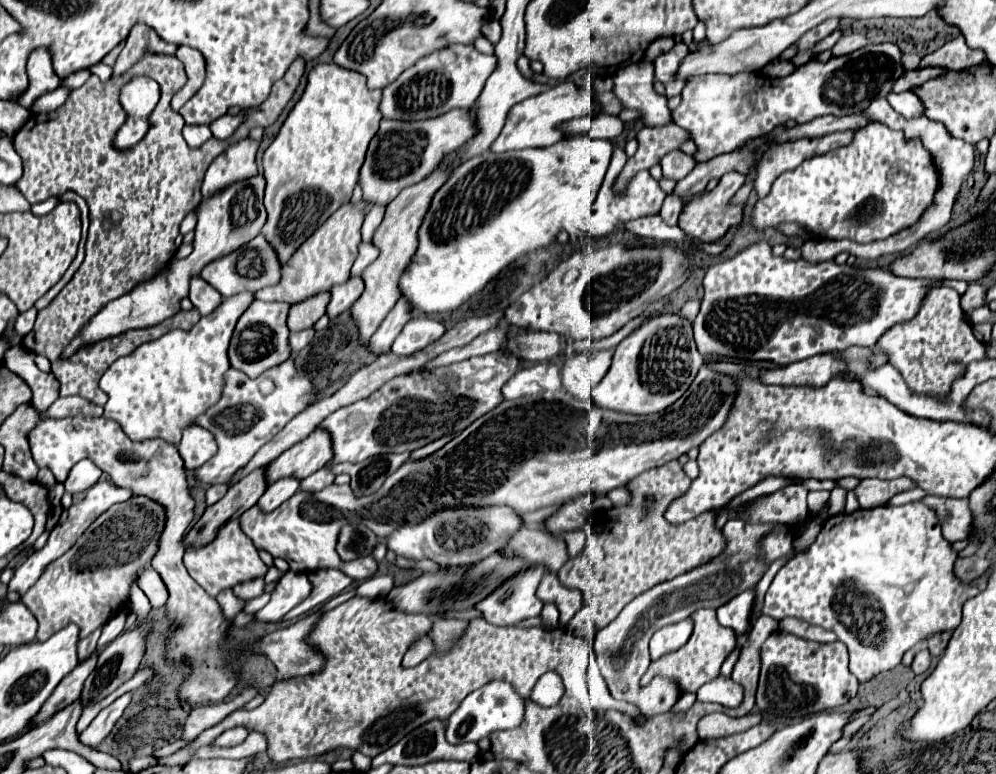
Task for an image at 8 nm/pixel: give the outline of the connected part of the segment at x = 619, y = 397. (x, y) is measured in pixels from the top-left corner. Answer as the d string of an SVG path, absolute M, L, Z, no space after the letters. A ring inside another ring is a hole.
M668 312L668 314L656 316L648 322L644 322L638 330L634 330L628 338L624 338L616 346L610 370L606 372L602 382L596 388L592 388L592 400L598 408L616 410L616 412L622 412L622 414L662 412L664 408L674 404L688 390L688 386L696 378L702 364L704 364L704 358L700 356L700 352L694 344L690 322L686 318L682 318L680 314L676 314L676 312Z

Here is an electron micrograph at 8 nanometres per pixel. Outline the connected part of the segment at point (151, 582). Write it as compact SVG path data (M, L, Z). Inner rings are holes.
M148 566L148 568L140 574L138 586L140 586L140 588L144 590L144 594L148 596L152 608L162 608L162 606L166 604L166 600L168 600L166 584L162 582L160 574L158 574L152 566Z

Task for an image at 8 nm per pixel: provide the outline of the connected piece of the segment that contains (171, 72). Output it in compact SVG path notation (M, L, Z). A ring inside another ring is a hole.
M162 54L142 58L132 66L132 70L106 84L92 74L84 86L70 92L68 100L54 110L54 114L32 114L24 128L14 136L14 148L24 160L24 174L16 186L20 192L24 192L30 204L42 202L48 196L62 196L66 190L74 190L88 202L90 208L90 234L82 266L62 288L62 292L48 304L48 308L38 312L32 332L22 338L22 346L26 350L38 352L54 362L54 374L60 382L60 396L82 396L104 406L106 394L98 388L98 380L114 360L134 352L142 342L160 338L172 328L190 330L200 320L200 312L196 308L188 312L180 310L166 322L152 328L128 330L124 334L104 338L98 344L80 346L72 358L62 358L64 348L96 316L96 312L100 312L110 300L128 294L138 282L156 276L156 272L170 262L176 252L174 238L180 234L180 222L188 210L200 202L200 184L210 162L220 156L228 144L244 140L252 128L266 128L274 124L300 82L304 62L306 60L302 56L296 58L284 78L272 86L268 100L260 106L244 110L246 120L230 138L218 140L212 136L202 144L202 150L194 150L186 144L182 136L184 120L170 108L172 96L186 84L184 66L176 56ZM137 76L154 78L160 84L162 96L148 118L150 130L144 140L128 152L118 152L112 146L112 138L127 119L118 100L120 88Z

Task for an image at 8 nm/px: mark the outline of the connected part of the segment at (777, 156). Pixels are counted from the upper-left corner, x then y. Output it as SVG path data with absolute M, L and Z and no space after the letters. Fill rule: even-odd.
M834 132L820 138L800 138L796 142L780 142L770 144L756 166L756 178L754 178L754 190L760 198L764 198L770 192L772 182L786 170L792 170L800 166L806 158L846 146L846 142L852 140L852 132Z

